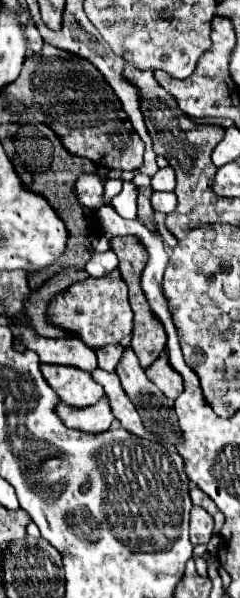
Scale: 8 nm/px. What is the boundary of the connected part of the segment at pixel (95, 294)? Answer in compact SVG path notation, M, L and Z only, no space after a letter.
M118 270L102 278L78 282L52 300L48 308L48 320L78 334L94 350L106 344L120 344L132 332L132 310L128 304L126 282L120 278Z

